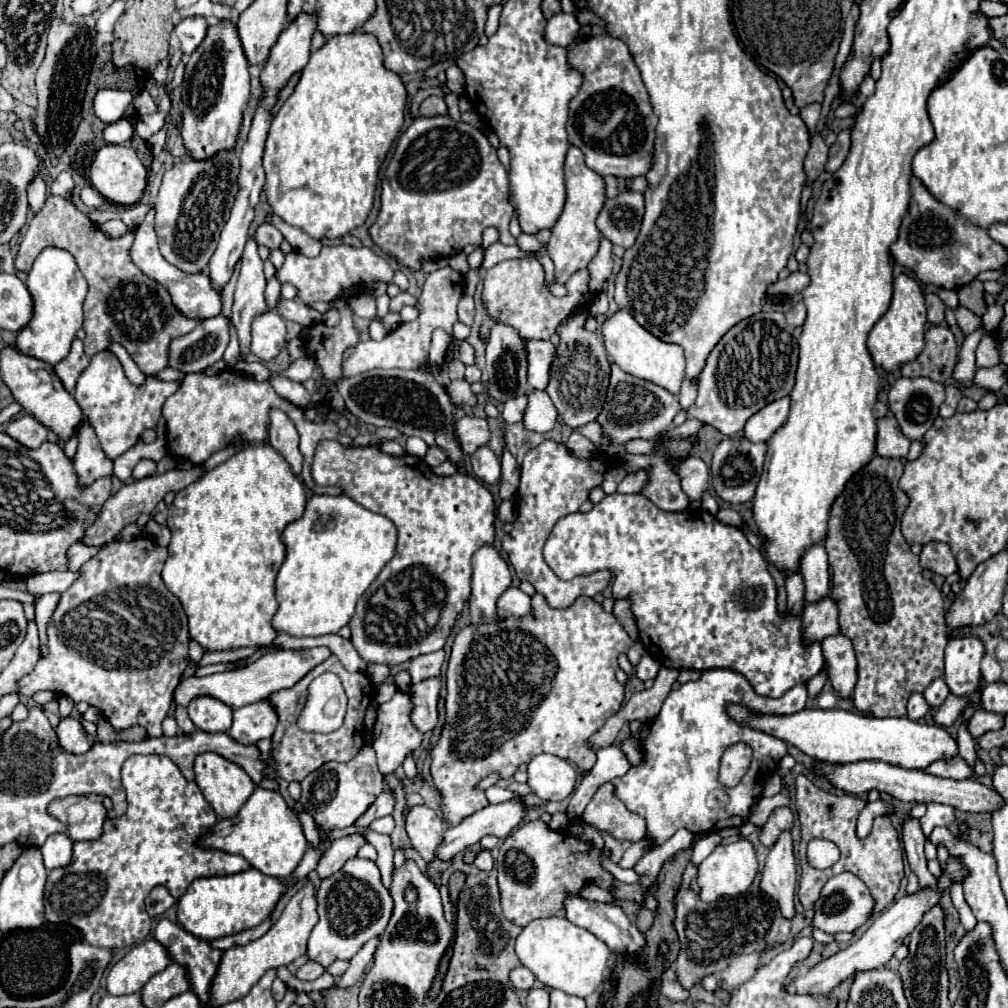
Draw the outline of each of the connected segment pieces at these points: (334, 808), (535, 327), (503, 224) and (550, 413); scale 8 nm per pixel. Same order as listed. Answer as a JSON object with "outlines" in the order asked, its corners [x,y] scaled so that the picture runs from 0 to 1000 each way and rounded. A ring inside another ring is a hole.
{"outlines":[[[[364,739],[346,757],[322,757],[320,761],[305,769],[299,775],[299,781],[301,789],[297,795],[303,799],[305,807],[311,809],[313,816],[316,816],[324,824],[332,820],[342,822],[350,818],[366,803],[370,793],[374,793],[374,789],[380,785],[380,769],[374,763],[372,745]]],[[[525,253],[521,257],[503,257],[493,261],[491,265],[483,267],[479,273],[479,291],[477,299],[483,309],[483,313],[491,320],[499,320],[509,324],[517,334],[523,336],[547,336],[551,330],[553,320],[568,309],[568,305],[578,305],[584,303],[588,291],[582,285],[584,273],[580,269],[572,269],[568,277],[563,281],[563,295],[551,295],[543,285],[541,285],[541,273],[539,273],[539,263],[531,257],[531,253]]],[[[445,114],[414,116],[396,136],[378,186],[378,209],[372,223],[366,227],[368,237],[382,253],[390,253],[398,263],[410,269],[416,269],[418,257],[434,253],[445,255],[465,241],[475,245],[477,231],[483,225],[491,225],[495,229],[495,239],[499,243],[511,241],[511,235],[505,231],[505,219],[509,217],[511,207],[505,199],[507,189],[503,170],[493,158],[493,152],[483,136],[465,122],[449,120]]],[[[529,386],[523,392],[523,406],[519,412],[519,422],[523,428],[543,430],[553,420],[553,406],[541,388]]]]}

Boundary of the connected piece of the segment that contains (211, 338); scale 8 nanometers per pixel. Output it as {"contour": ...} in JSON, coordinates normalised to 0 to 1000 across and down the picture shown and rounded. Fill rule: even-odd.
{"contour":[[[221,313],[199,318],[191,328],[176,334],[168,342],[166,364],[180,370],[197,370],[221,356],[227,340],[225,316]]]}

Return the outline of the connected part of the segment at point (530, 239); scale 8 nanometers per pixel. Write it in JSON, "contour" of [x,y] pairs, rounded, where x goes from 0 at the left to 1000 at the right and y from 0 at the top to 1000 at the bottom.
{"contour":[[[517,231],[515,235],[513,235],[513,245],[515,247],[519,247],[519,249],[533,249],[535,245],[537,245],[537,241],[529,235],[529,233],[521,233],[521,231]]]}

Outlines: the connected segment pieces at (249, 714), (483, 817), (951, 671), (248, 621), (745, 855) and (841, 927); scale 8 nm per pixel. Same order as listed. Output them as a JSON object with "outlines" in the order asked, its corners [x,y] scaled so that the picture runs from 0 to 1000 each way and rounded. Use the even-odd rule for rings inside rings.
{"outlines":[[[[265,695],[249,697],[231,705],[231,719],[225,725],[239,739],[255,739],[259,733],[269,733],[275,719],[275,707]]],[[[501,795],[495,799],[483,799],[481,803],[465,809],[455,818],[445,820],[439,826],[432,850],[436,854],[447,854],[453,846],[461,844],[467,838],[473,838],[481,828],[491,828],[495,832],[503,830],[509,820],[519,813],[521,799],[515,795]]],[[[945,632],[938,644],[938,678],[947,689],[965,689],[973,678],[971,658],[975,652],[971,632]]],[[[239,436],[229,438],[229,441],[233,441],[233,443],[241,441],[241,443],[235,445],[225,457],[215,461],[207,469],[201,469],[193,479],[180,485],[174,491],[174,497],[168,501],[168,513],[166,513],[166,523],[170,525],[172,533],[170,533],[170,539],[168,539],[168,555],[166,555],[164,564],[162,564],[162,576],[168,582],[168,586],[180,596],[180,602],[182,602],[186,614],[188,614],[189,634],[193,634],[203,646],[219,646],[219,644],[235,644],[235,642],[251,642],[251,640],[261,640],[263,642],[273,634],[275,626],[271,626],[271,622],[269,622],[269,614],[275,608],[273,572],[275,572],[275,566],[277,566],[277,563],[283,555],[283,541],[279,537],[279,529],[289,517],[295,517],[301,511],[303,499],[305,499],[301,479],[291,471],[291,467],[287,463],[287,459],[283,457],[283,453],[277,451],[269,441],[243,441],[243,438],[239,438]]],[[[733,832],[723,838],[711,838],[709,844],[693,858],[691,868],[691,876],[695,880],[693,888],[695,892],[699,892],[699,896],[711,894],[715,890],[729,890],[745,880],[749,868],[751,868],[751,848],[749,840],[741,832]]],[[[832,866],[818,876],[814,890],[813,890],[813,894],[809,896],[807,902],[809,902],[807,918],[813,920],[814,924],[818,924],[822,928],[834,926],[834,924],[846,926],[866,910],[868,892],[864,888],[864,884],[860,882],[860,878],[854,872],[850,872],[846,866]]]]}

